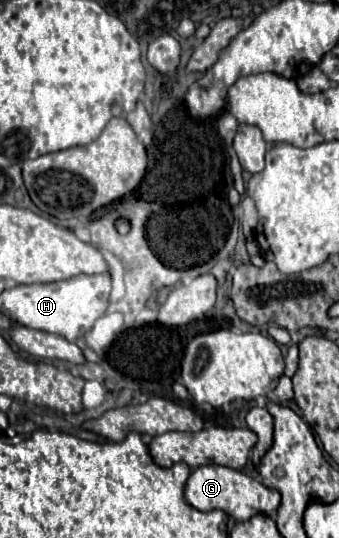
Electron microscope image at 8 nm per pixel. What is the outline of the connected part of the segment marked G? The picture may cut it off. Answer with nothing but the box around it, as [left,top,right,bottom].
[184,465,280,521]

